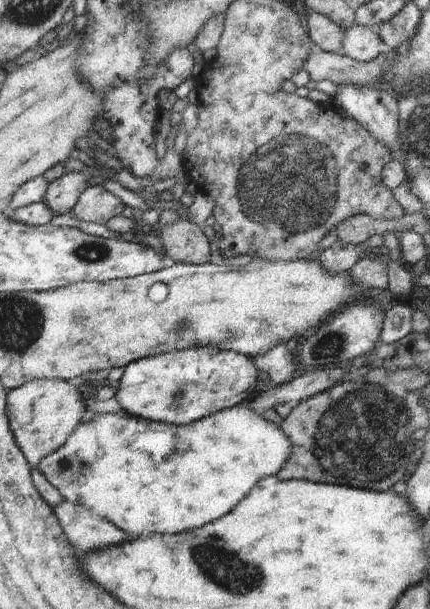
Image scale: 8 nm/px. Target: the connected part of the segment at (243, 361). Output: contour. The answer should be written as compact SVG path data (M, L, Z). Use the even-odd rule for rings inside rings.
M198 346L190 349L157 353L133 361L124 368L117 387L117 402L124 411L134 417L165 423L165 409L176 409L174 395L179 387L186 391L182 397L185 407L169 417L169 424L185 425L198 421L221 410L248 404L256 387L258 370L254 359L235 351L217 347Z

